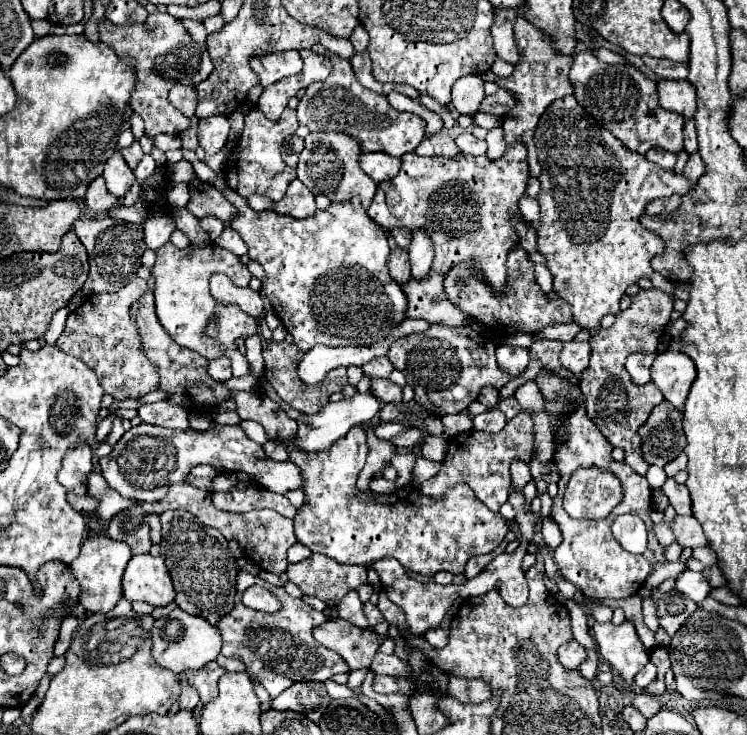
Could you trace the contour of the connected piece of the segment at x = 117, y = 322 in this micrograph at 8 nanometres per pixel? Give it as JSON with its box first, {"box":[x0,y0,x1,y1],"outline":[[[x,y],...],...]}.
{"box":[56,278,158,400],"outline":[[[134,278],[120,292],[88,296],[82,306],[68,314],[66,328],[56,340],[56,346],[62,352],[84,360],[98,374],[106,394],[114,396],[116,400],[142,398],[158,388],[158,368],[146,360],[142,340],[138,338],[138,328],[130,318],[130,306],[146,292],[146,288],[146,280]]]}

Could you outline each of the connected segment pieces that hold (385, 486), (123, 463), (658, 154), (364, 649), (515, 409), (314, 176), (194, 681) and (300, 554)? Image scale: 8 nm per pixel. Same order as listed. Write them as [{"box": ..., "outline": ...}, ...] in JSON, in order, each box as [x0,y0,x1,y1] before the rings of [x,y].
[{"box":[370,478,396,494],"outline":[[[374,478],[374,482],[370,484],[370,490],[372,492],[380,492],[380,494],[384,494],[384,492],[394,492],[396,490],[396,486],[394,486],[394,482],[390,482],[390,480],[386,480],[386,478]]]},{"box":[100,422,302,502],"outline":[[[212,422],[204,432],[194,428],[190,430],[166,430],[160,426],[140,424],[128,430],[112,448],[112,452],[100,458],[102,476],[124,498],[134,498],[140,502],[156,502],[166,496],[168,486],[174,482],[182,482],[188,470],[196,464],[210,464],[222,472],[246,472],[252,474],[266,490],[286,494],[288,490],[302,488],[302,470],[294,466],[294,462],[274,462],[264,456],[262,446],[252,442],[240,426],[224,426]]]},{"box":[646,148,676,170],"outline":[[[654,148],[654,150],[646,152],[646,160],[672,170],[674,164],[676,164],[676,154],[670,154],[668,150],[662,150],[662,148]]]},{"box":[314,618,382,670],"outline":[[[334,618],[314,628],[314,638],[326,648],[340,654],[344,662],[350,666],[350,670],[360,670],[370,668],[370,662],[378,652],[382,636],[358,628],[342,618]]]},{"box":[498,398,522,420],"outline":[[[504,398],[504,400],[500,400],[500,404],[498,404],[498,410],[510,420],[510,418],[514,418],[516,414],[520,414],[522,412],[522,408],[520,408],[520,404],[516,402],[516,398]]]},{"box":[298,132,376,210],"outline":[[[314,132],[304,138],[304,150],[300,152],[300,162],[298,162],[298,180],[304,182],[306,188],[310,188],[314,194],[324,194],[332,202],[348,202],[354,196],[362,198],[362,208],[368,210],[374,192],[376,192],[376,182],[364,174],[358,166],[358,154],[360,146],[354,138],[342,134],[342,132]]]},{"box":[186,662,224,704],"outline":[[[210,662],[200,670],[186,670],[186,682],[198,690],[200,702],[208,704],[218,696],[218,680],[222,674],[224,668],[220,668],[216,662]]]},{"box":[288,544,312,562],"outline":[[[294,544],[292,548],[290,548],[290,558],[288,558],[288,562],[300,562],[300,560],[304,560],[304,558],[308,558],[312,552],[306,548],[306,546],[302,546],[302,544]]]}]

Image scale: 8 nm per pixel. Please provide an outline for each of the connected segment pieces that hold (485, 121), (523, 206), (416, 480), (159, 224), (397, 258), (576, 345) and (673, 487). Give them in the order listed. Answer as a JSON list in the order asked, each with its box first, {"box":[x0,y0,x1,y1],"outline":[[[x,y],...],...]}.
[{"box":[474,112,502,130],"outline":[[[476,112],[474,114],[474,122],[476,122],[476,126],[482,126],[486,130],[496,128],[496,126],[502,126],[502,118],[498,118],[494,114],[480,114],[480,112]]]},{"box":[518,194,540,230],"outline":[[[525,194],[520,199],[518,205],[524,221],[528,223],[528,219],[530,219],[530,225],[538,230],[540,226],[540,208],[538,201]]]},{"box":[412,456,442,486],"outline":[[[421,456],[416,460],[414,470],[412,470],[413,486],[418,486],[420,482],[432,478],[438,473],[442,466],[442,462],[429,461]]]},{"box":[142,212,176,250],"outline":[[[154,212],[148,216],[142,228],[144,228],[146,246],[152,250],[158,250],[162,244],[170,240],[170,234],[176,230],[176,224],[174,224],[174,218],[170,218],[170,214]]]},{"box":[388,248,412,284],"outline":[[[394,248],[388,260],[390,266],[390,276],[398,282],[398,284],[406,284],[412,276],[410,276],[410,262],[408,262],[408,252],[404,248]]]},{"box":[560,340,590,374],"outline":[[[578,340],[564,342],[560,362],[566,370],[570,370],[572,374],[580,374],[582,370],[586,370],[588,360],[590,360],[590,342],[578,342]]]},{"box":[662,478,692,514],"outline":[[[668,478],[662,490],[668,496],[670,504],[674,506],[676,514],[692,514],[692,510],[690,510],[690,494],[688,494],[688,488],[684,484],[674,484],[674,480]]]}]

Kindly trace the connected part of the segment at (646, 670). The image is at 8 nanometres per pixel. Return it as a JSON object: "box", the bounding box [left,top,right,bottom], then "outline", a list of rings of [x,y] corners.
{"box":[634,662,656,688],"outline":[[[648,662],[648,664],[634,676],[634,684],[636,684],[636,688],[646,688],[654,678],[656,678],[656,666],[654,666],[652,662]]]}

